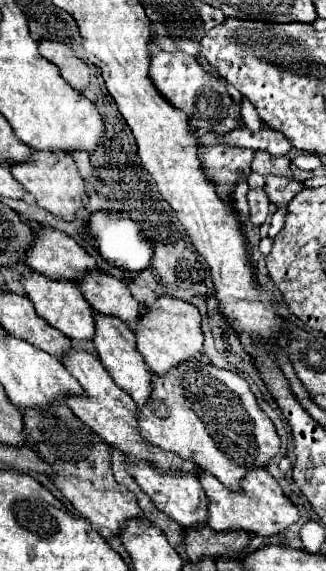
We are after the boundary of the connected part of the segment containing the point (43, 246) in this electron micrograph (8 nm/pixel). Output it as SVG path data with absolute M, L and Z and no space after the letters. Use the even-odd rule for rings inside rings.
M52 228L36 230L36 240L26 256L26 264L50 280L80 284L84 274L98 272L96 260L76 240Z

